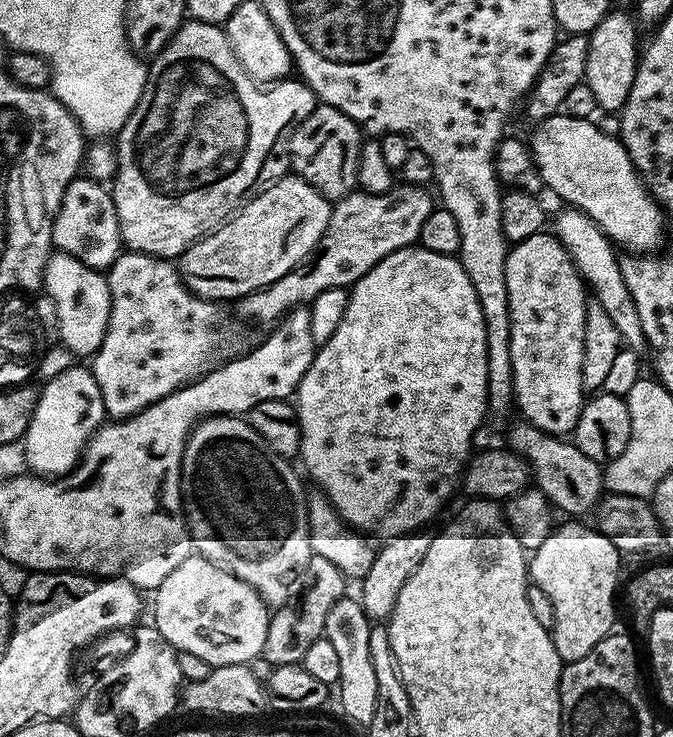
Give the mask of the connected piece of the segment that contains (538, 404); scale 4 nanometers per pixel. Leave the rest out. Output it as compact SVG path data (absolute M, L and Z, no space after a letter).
M545 230L526 238L518 247L512 246L508 249L506 258L506 294L508 295L508 305L510 306L510 366L514 374L514 404L527 423L532 424L538 430L548 432L552 436L561 438L575 433L576 423L580 417L580 412L586 403L586 393L582 382L582 362L584 361L584 335L586 334L586 285L580 279L580 271L576 269L576 263L570 258L570 254L565 250L561 240L557 240L551 231Z

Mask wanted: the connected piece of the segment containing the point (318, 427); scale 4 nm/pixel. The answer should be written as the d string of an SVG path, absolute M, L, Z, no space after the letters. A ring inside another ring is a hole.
M419 246L399 248L378 262L365 276L351 285L348 305L338 330L330 342L319 345L316 356L310 362L310 370L302 378L294 393L296 417L300 423L300 455L304 468L312 475L319 491L336 507L337 514L349 528L369 537L387 538L423 529L444 508L452 496L452 483L457 483L466 461L473 451L472 439L489 411L486 386L486 326L482 322L482 310L478 306L478 294L470 286L470 278L456 256L434 254Z

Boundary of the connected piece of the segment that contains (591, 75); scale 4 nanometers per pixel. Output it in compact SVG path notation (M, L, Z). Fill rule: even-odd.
M609 10L602 18L602 22L598 22L595 30L587 33L588 53L586 54L584 83L588 84L591 92L594 93L594 102L601 113L603 111L612 112L612 114L619 113L630 94L630 86L634 86L634 74L638 63L638 44L636 48L636 28L638 29L638 24L629 13L628 16L624 12Z

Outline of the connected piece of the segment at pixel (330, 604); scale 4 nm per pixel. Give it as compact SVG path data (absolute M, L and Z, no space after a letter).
M314 555L308 559L306 579L298 595L269 615L266 646L262 653L263 663L269 666L301 663L308 647L322 639L326 614L333 609L336 602L346 596L344 584L346 585L346 577L342 570L338 570L338 566L334 566L329 559Z

